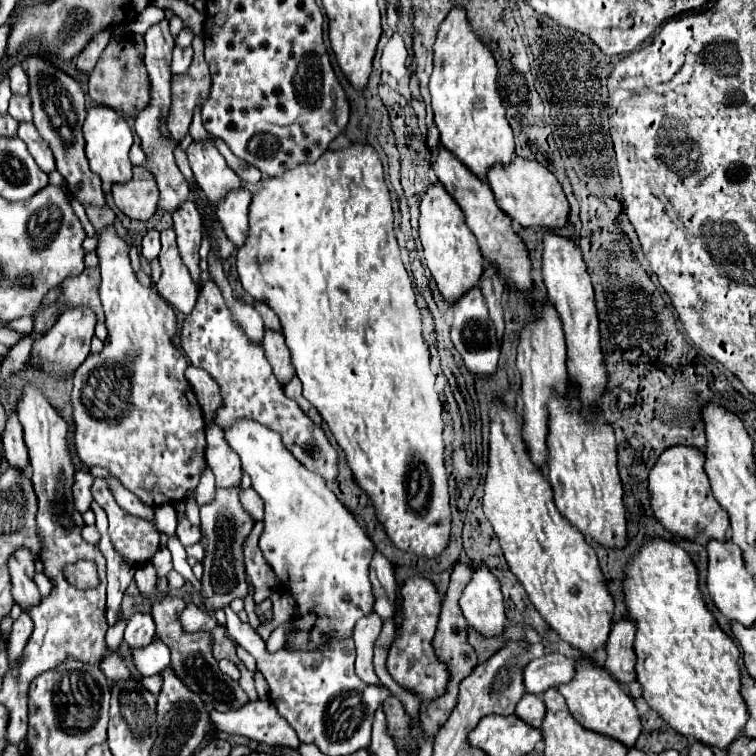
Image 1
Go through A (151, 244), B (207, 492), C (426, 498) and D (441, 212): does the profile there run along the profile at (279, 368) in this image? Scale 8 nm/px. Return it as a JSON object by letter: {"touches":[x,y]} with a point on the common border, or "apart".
{"A":"apart","B":"apart","C":{"touches":[290,354]},"D":"apart"}

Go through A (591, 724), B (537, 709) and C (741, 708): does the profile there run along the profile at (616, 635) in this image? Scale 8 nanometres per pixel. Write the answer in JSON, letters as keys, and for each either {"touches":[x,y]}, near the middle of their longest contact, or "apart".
{"A":{"touches":[618,681]},"B":"apart","C":{"touches":[635,653]}}

